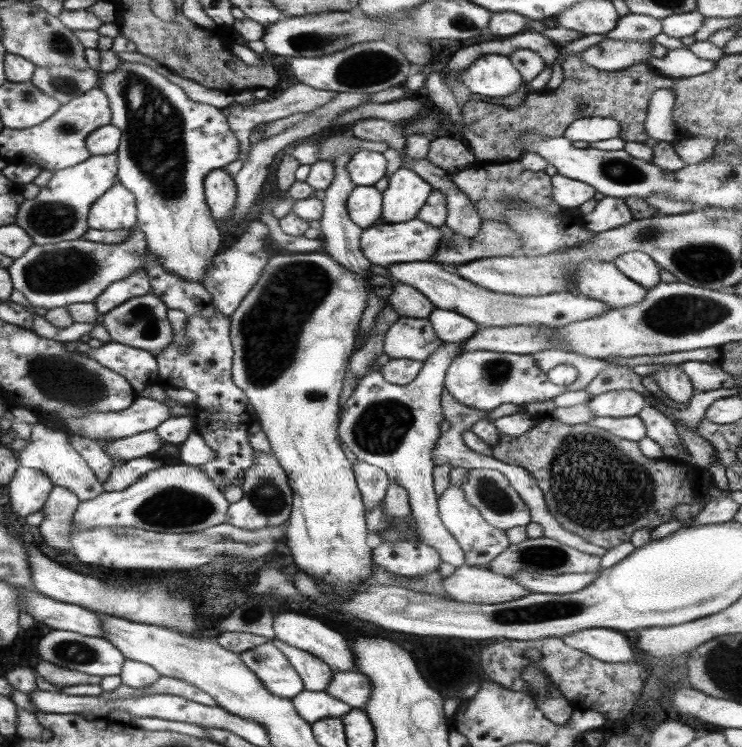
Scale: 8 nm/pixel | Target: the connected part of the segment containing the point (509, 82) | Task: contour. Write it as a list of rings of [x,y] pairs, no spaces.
[[[486,54],[465,70],[463,84],[472,94],[492,99],[514,94],[525,81],[512,65],[509,56]]]

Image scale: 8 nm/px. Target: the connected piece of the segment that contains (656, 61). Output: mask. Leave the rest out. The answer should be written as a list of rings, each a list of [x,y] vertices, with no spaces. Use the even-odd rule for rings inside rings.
[[[688,48],[670,50],[664,58],[650,58],[647,66],[665,78],[690,78],[707,74],[716,68],[717,62],[701,60]]]

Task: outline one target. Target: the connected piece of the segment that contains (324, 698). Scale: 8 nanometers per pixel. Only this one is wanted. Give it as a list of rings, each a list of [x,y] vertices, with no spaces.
[[[306,689],[292,699],[292,704],[300,718],[310,724],[323,718],[343,717],[353,709],[326,691],[312,692]]]

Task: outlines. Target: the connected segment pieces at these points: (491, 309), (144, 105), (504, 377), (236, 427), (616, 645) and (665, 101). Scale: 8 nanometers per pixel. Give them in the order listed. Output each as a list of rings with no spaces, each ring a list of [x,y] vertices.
[[[404,262],[384,266],[392,278],[400,283],[418,289],[432,304],[442,310],[451,310],[483,327],[510,327],[518,325],[542,324],[548,327],[567,326],[574,322],[595,318],[608,312],[606,303],[580,293],[556,292],[542,296],[520,297],[512,294],[500,294],[486,290],[466,278],[449,273],[440,263]]]
[[[122,61],[118,68],[116,68],[116,71],[104,73],[103,75],[103,78],[99,80],[99,89],[102,90],[108,98],[112,114],[111,123],[121,130],[121,142],[116,152],[118,156],[117,180],[121,186],[130,190],[136,198],[138,210],[138,222],[136,225],[144,233],[148,242],[149,251],[158,257],[158,260],[156,261],[158,261],[159,266],[164,267],[166,271],[170,271],[170,273],[174,273],[174,275],[178,275],[178,277],[186,279],[186,281],[202,283],[204,273],[206,273],[206,267],[210,267],[211,260],[221,252],[223,241],[222,233],[220,233],[220,229],[218,229],[214,218],[212,218],[210,208],[208,204],[206,204],[204,182],[206,176],[212,170],[224,169],[232,177],[236,176],[236,174],[242,170],[243,162],[238,159],[240,141],[238,141],[238,138],[232,133],[232,129],[230,129],[229,123],[227,122],[227,116],[225,116],[221,110],[214,106],[193,102],[190,98],[187,98],[187,95],[182,88],[169,82],[164,76],[162,76],[162,74],[155,72],[150,66]]]
[[[486,350],[460,353],[448,367],[444,384],[446,390],[460,404],[488,412],[506,402],[519,405],[544,402],[568,390],[567,386],[554,384],[548,374],[538,368],[531,355]]]
[[[216,312],[211,318],[205,318],[202,315],[190,316],[187,319],[186,335],[188,335],[188,346],[176,346],[174,342],[170,342],[160,354],[154,356],[154,360],[158,363],[159,384],[162,387],[172,386],[176,388],[188,389],[196,395],[196,424],[195,430],[206,444],[214,450],[214,457],[206,463],[198,463],[197,468],[206,472],[210,476],[210,480],[214,482],[221,491],[228,484],[234,486],[242,486],[242,478],[246,474],[246,470],[254,464],[254,449],[248,442],[248,428],[254,422],[251,414],[248,414],[247,408],[250,405],[248,397],[244,391],[236,386],[232,380],[233,367],[233,346],[230,338],[231,321],[230,317]]]
[[[591,628],[562,636],[562,640],[601,662],[624,664],[634,660],[636,652],[626,636],[614,630]]]
[[[662,88],[652,95],[644,125],[646,133],[657,142],[673,143],[678,138],[678,129],[672,118],[675,94],[672,90]]]

